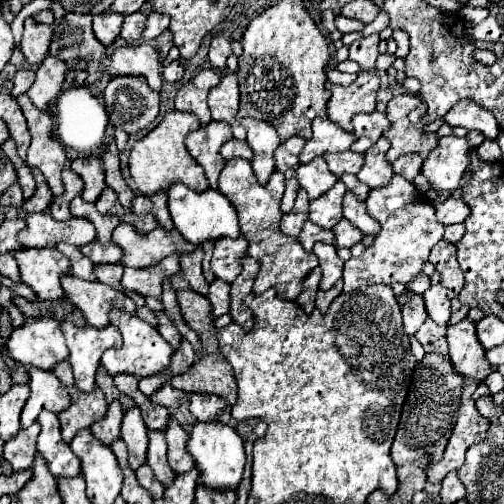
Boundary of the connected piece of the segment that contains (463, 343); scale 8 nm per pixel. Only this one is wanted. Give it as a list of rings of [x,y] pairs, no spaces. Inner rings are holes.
[[[469,319],[447,327],[447,343],[449,359],[463,377],[483,381],[493,371],[489,361],[485,359],[485,349],[475,335],[475,323],[471,323]]]

